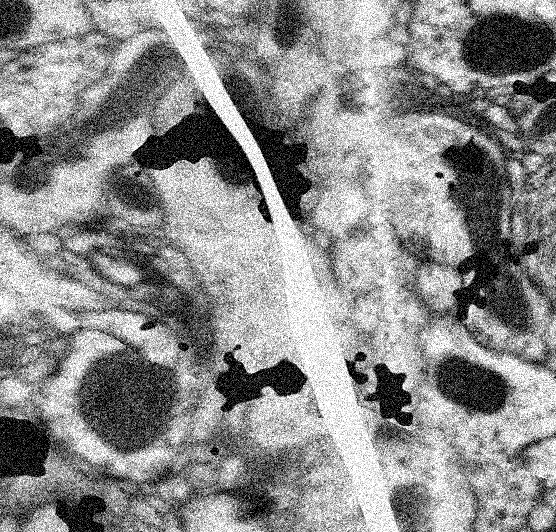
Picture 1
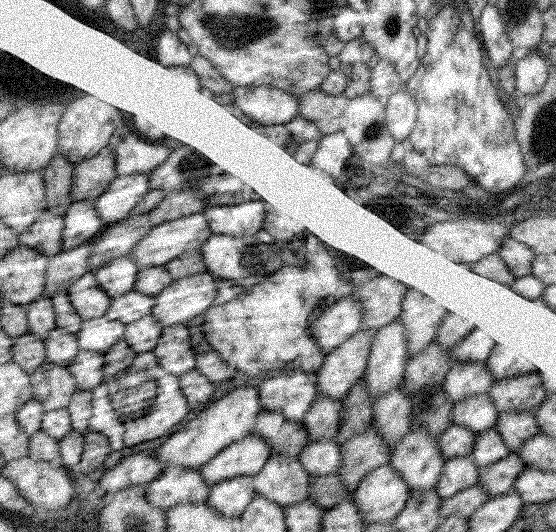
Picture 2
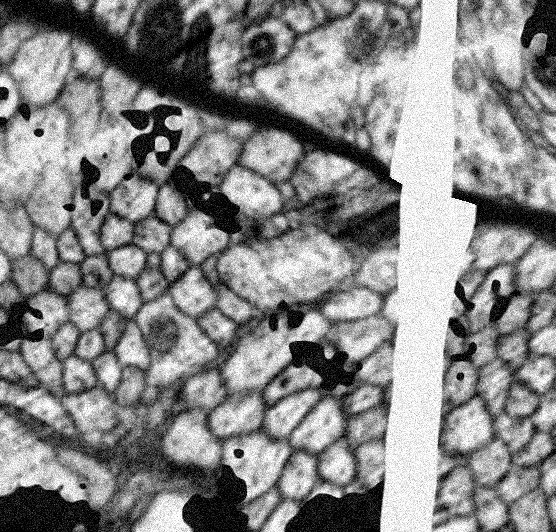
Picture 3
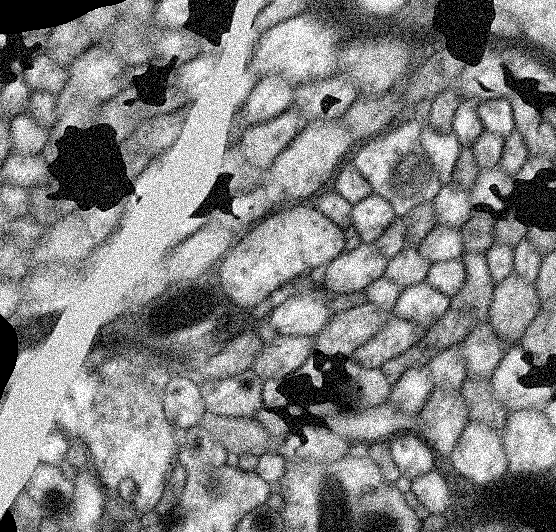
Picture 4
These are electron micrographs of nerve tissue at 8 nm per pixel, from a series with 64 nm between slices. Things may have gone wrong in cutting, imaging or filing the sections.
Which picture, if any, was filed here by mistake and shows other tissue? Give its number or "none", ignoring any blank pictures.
1

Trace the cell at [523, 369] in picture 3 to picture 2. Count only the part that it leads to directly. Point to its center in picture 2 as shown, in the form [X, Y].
[477, 413]

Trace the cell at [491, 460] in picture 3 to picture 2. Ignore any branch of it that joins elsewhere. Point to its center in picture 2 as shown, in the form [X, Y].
[418, 520]

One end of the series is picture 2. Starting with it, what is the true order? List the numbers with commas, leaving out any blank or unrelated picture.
2, 4, 3

